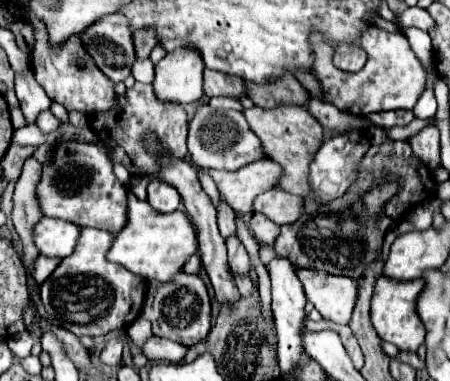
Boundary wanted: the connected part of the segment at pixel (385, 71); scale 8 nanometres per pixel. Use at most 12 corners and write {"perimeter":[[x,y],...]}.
{"perimeter":[[402,32],[358,44],[358,74],[328,72],[332,46],[312,34],[326,102],[354,116],[412,110],[426,72]]}

